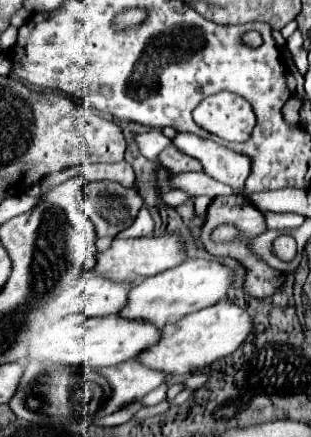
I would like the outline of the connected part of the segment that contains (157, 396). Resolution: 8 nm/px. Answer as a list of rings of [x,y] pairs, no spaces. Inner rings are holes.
[[[161,385],[161,387],[155,388],[153,391],[145,395],[145,399],[141,399],[139,402],[143,407],[154,406],[166,399],[167,385]]]

